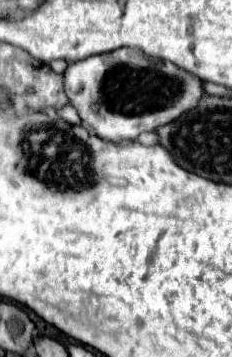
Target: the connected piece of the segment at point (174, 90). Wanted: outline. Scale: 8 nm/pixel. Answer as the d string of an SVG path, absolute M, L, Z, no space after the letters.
M119 48L117 52L89 56L69 64L65 70L65 94L77 108L83 124L95 128L99 138L131 142L141 132L153 132L161 124L177 120L181 112L197 108L203 96L203 82L197 76L189 76L183 68L175 68L175 64L147 58L137 48Z

